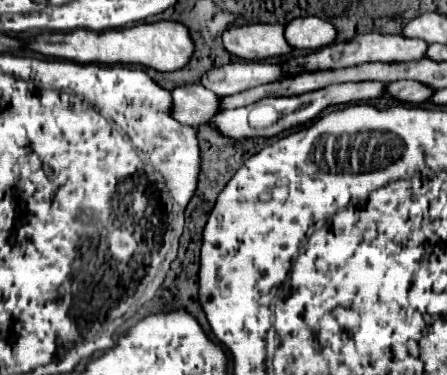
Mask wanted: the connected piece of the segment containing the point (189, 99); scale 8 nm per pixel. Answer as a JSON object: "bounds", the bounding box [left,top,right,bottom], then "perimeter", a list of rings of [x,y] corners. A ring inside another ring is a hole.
{"bounds":[172,84,224,128],"perimeter":[[[200,84],[178,86],[172,90],[172,96],[174,96],[176,120],[188,126],[194,126],[194,128],[210,122],[214,116],[218,116],[224,110],[220,96]]]}

